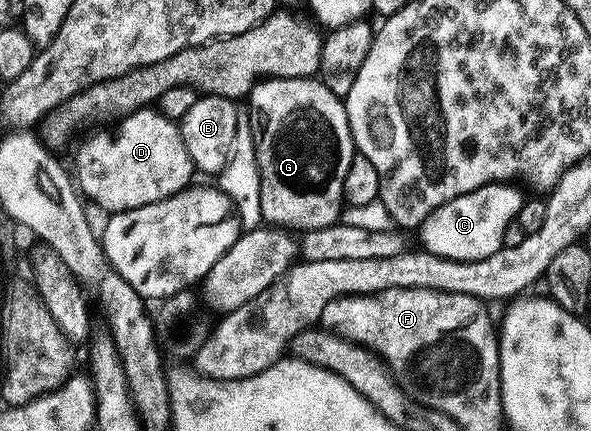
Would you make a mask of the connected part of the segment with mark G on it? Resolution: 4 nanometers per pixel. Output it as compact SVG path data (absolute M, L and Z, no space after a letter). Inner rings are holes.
M270 78L259 81L251 88L249 97L250 107L263 119L263 129L258 129L257 143L255 145L255 153L257 154L257 166L259 167L259 177L261 178L261 214L264 221L271 226L280 226L287 230L296 230L300 228L300 233L306 234L313 230L321 230L322 228L330 228L332 224L340 219L341 213L345 207L343 199L343 187L345 186L345 174L349 174L349 166L357 158L357 149L355 147L355 139L351 136L351 127L349 126L349 118L347 117L346 103L337 94L333 94L333 90L329 90L329 86L325 86L322 80L318 78Z

